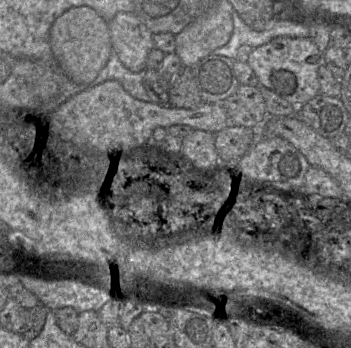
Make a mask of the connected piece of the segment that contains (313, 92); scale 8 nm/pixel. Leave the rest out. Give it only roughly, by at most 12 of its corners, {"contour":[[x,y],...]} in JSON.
{"contour":[[276,37],[247,63],[260,86],[301,107],[320,94],[323,52]]}

